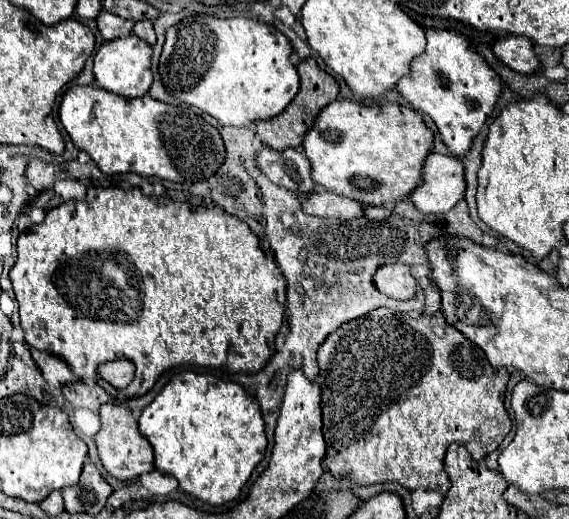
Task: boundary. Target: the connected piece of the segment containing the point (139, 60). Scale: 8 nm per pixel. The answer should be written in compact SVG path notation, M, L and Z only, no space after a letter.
M127 35L121 39L107 41L99 47L95 53L95 63L93 63L93 73L95 73L95 83L111 93L117 93L121 97L133 99L133 97L143 97L149 93L151 83L153 83L153 73L151 73L151 55L153 47L139 39L137 35Z

